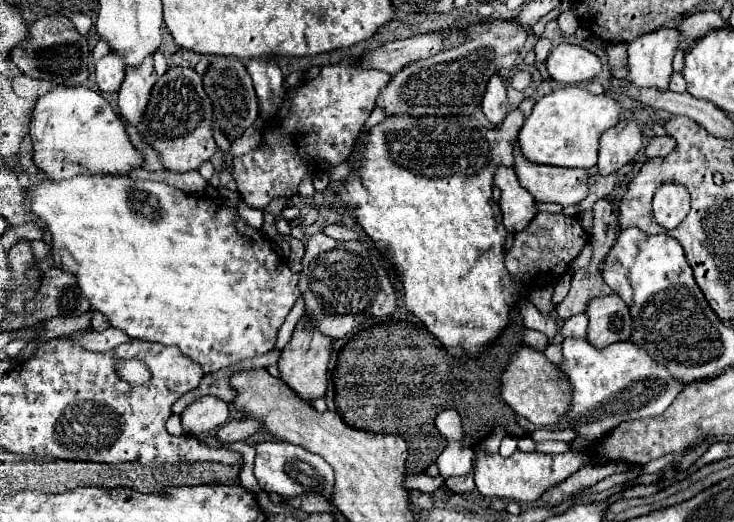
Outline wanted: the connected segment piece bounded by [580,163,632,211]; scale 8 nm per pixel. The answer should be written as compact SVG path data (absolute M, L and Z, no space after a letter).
M632 163L620 167L616 173L610 173L610 175L592 175L592 177L588 179L590 193L588 193L588 197L580 203L580 209L582 209L582 211L592 209L594 203L596 203L598 199L604 199L604 197L614 189L614 185L618 183L618 179L620 179L622 175L626 175L628 171L632 171Z

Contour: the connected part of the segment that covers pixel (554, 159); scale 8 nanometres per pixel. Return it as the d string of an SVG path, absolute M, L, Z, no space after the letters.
M568 85L538 99L532 115L524 121L518 143L522 155L538 165L594 167L598 161L600 135L620 121L620 103L610 95L594 95L584 87Z

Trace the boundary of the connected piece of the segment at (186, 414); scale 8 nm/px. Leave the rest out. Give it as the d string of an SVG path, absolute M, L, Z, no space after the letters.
M210 395L190 403L180 415L184 435L194 435L194 437L214 431L216 427L224 425L228 417L230 417L228 405L218 397L210 397Z

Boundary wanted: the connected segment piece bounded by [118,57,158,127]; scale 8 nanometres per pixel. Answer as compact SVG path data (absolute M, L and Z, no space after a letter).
M148 57L148 61L144 61L144 65L140 65L140 69L126 69L126 79L118 93L120 115L126 123L136 127L142 121L142 115L148 105L150 91L152 91L156 79L158 77L152 67L152 57Z

